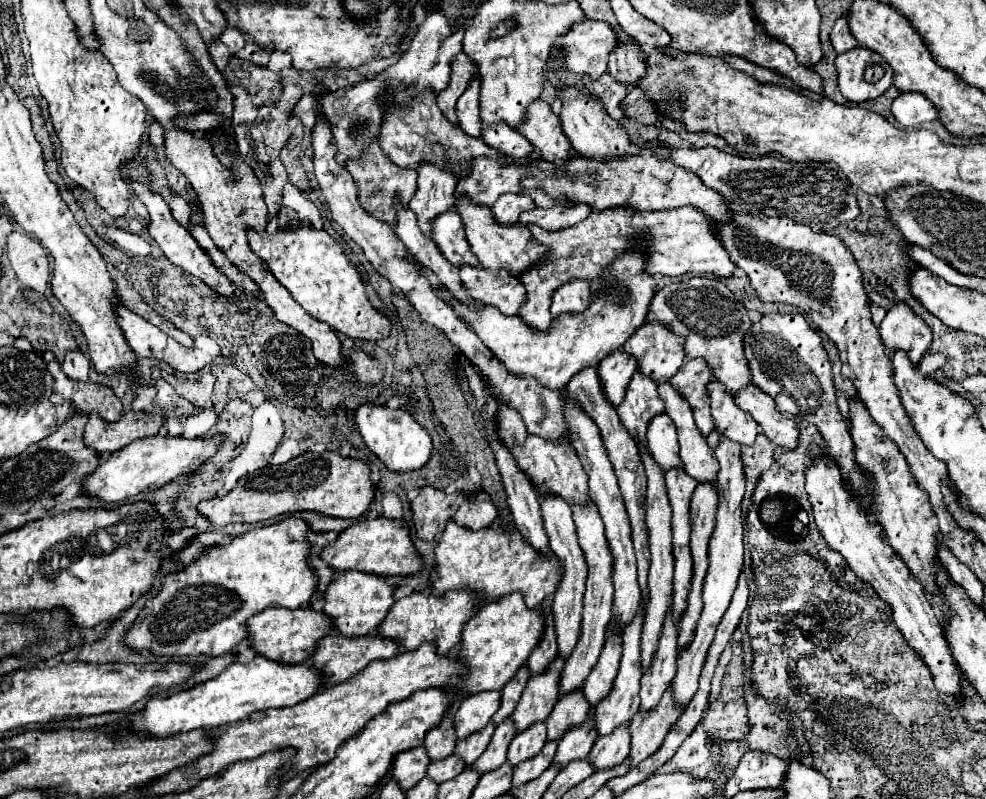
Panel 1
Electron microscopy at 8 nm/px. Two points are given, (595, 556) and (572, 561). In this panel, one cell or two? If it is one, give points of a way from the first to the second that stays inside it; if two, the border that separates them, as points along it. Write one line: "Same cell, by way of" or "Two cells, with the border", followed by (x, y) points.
Two cells, with the border (577, 641), (579, 641), (581, 636), (583, 599), (586, 591), (588, 567), (583, 550), (578, 542), (576, 523), (573, 519), (571, 506)

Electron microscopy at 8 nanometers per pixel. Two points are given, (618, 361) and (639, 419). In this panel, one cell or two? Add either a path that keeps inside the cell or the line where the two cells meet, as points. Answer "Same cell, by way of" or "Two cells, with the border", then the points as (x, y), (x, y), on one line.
Two cells, with the border (616, 408), (619, 407), (619, 405), (625, 400), (625, 395), (629, 383), (631, 382), (633, 375), (636, 373), (636, 370)

